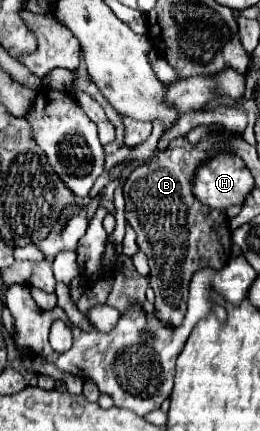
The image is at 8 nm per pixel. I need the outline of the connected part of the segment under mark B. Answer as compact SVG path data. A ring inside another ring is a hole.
M202 138L196 146L168 146L152 162L138 166L124 184L126 220L136 230L138 248L148 256L150 286L156 294L156 314L170 326L180 326L184 320L192 274L198 268L222 268L232 254L232 230L226 212L200 204L190 186L194 168L208 152L212 156L220 150L224 150L224 146L218 146L216 138Z

